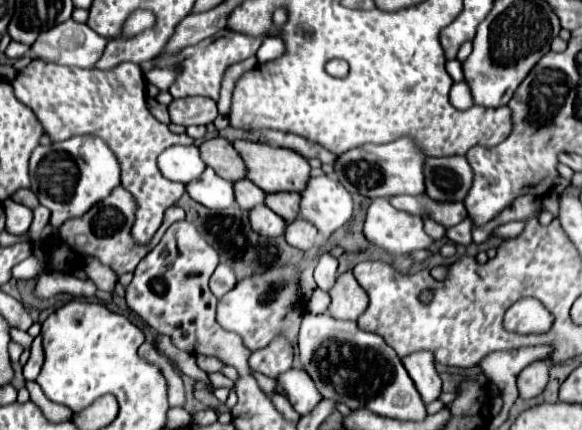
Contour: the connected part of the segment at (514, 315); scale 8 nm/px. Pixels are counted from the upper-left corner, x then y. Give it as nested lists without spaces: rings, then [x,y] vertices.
[[[522,298],[504,316],[504,328],[518,334],[538,334],[550,330],[554,316],[536,298]]]

